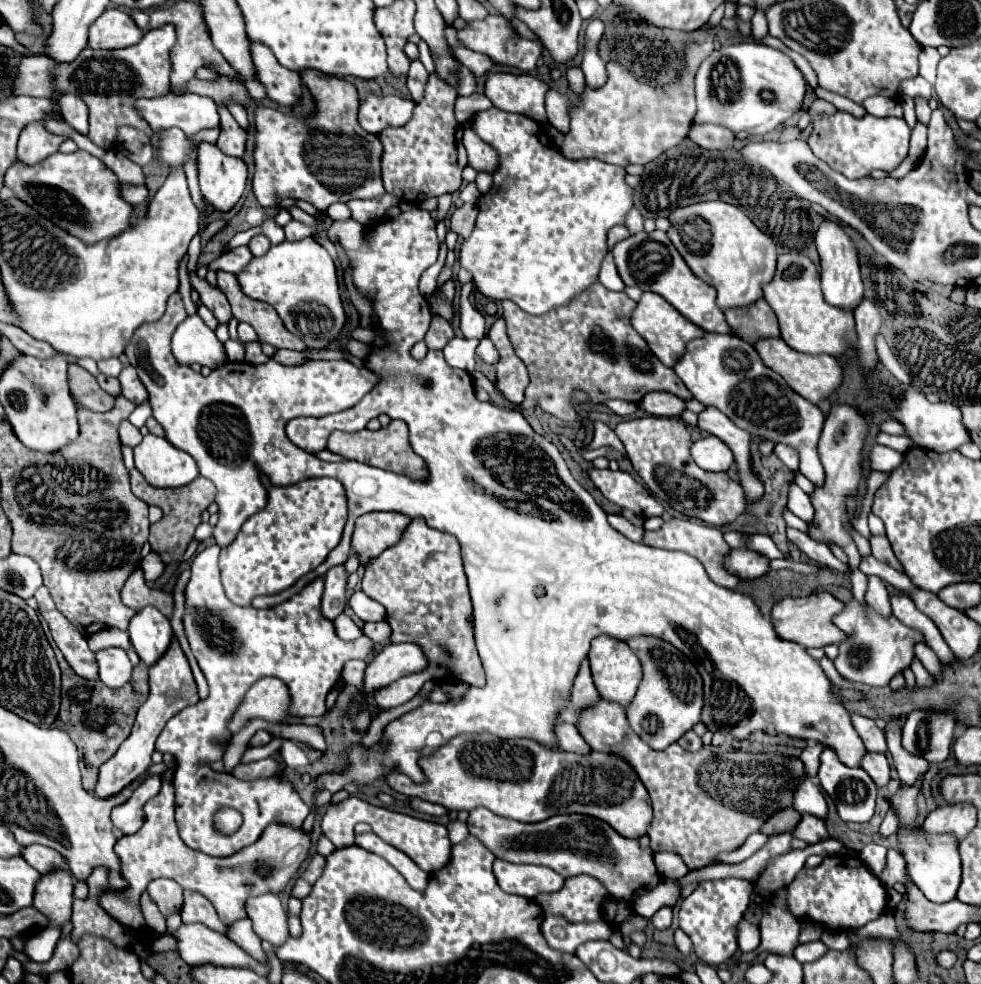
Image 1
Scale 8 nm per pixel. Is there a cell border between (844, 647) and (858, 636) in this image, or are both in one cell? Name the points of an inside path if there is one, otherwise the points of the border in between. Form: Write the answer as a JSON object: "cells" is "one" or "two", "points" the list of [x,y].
{"cells":"one","points":[[851,640]]}

